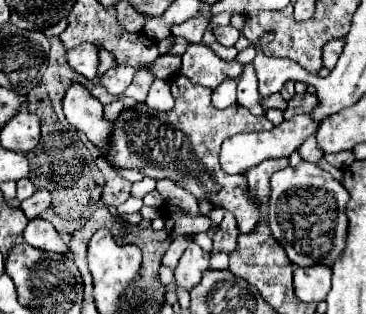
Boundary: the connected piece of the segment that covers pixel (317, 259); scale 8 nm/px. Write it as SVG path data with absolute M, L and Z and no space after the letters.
M298 163L296 167L280 169L270 179L268 201L268 225L272 237L284 245L290 263L298 267L332 265L344 251L348 235L346 205L350 201L348 191L330 173L318 167L318 163Z

